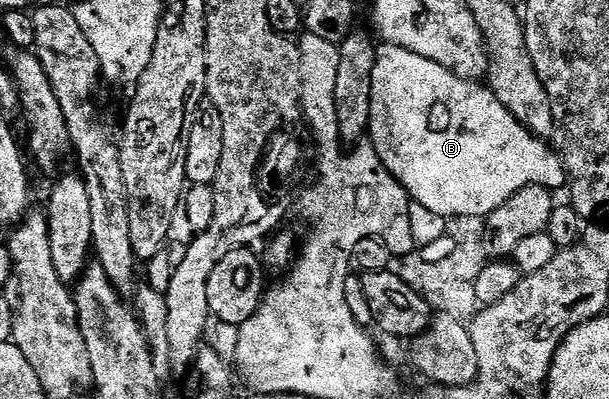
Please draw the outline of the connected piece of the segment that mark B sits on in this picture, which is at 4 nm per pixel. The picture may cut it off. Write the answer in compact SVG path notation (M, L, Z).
M381 43L377 47L374 70L370 78L370 122L366 136L372 149L378 154L378 158L382 158L386 170L390 170L392 177L408 192L409 201L421 203L431 213L445 218L458 215L476 215L487 218L508 199L513 198L514 194L518 194L523 188L530 187L531 184L549 190L557 190L556 188L565 187L566 184L564 162L558 155L557 149L555 147L552 147L553 149L547 148L544 145L547 143L541 137L534 136L530 129L522 126L522 122L518 122L518 118L514 118L514 114L510 114L510 110L506 110L506 106L502 106L502 102L498 102L498 98L491 88L475 80L464 80L452 70L446 69L445 66L440 66L437 62L432 62L419 54L411 53L410 50L403 49L402 46Z

